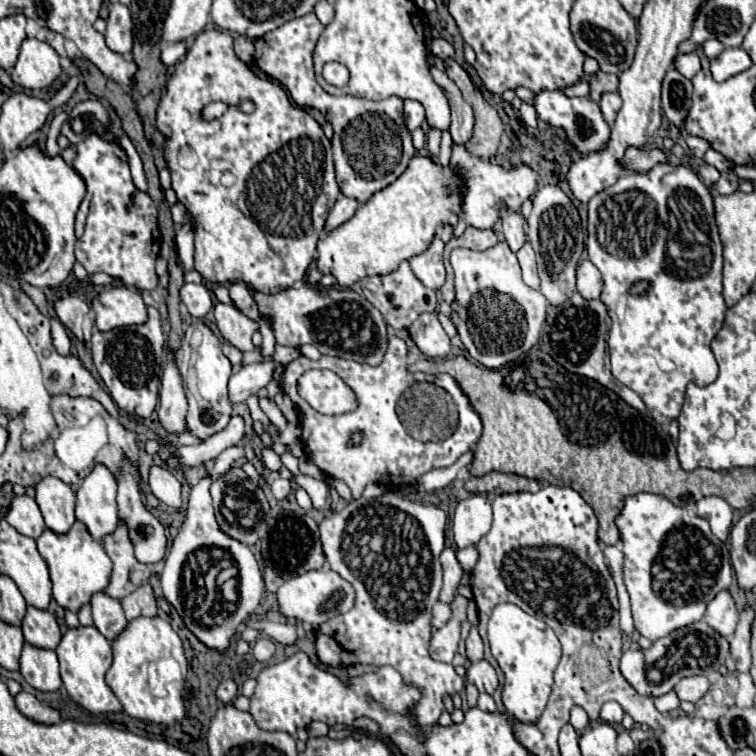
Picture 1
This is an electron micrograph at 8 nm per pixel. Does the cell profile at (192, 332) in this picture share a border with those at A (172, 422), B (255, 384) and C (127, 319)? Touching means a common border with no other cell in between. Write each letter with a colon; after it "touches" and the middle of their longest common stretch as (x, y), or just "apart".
A: touches (183, 389)
B: touches (227, 390)
C: apart

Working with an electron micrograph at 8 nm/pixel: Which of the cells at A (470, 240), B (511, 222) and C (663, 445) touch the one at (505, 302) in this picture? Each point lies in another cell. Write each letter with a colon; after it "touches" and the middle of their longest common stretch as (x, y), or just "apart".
A: touches (476, 250)
B: touches (510, 247)
C: touches (498, 367)

